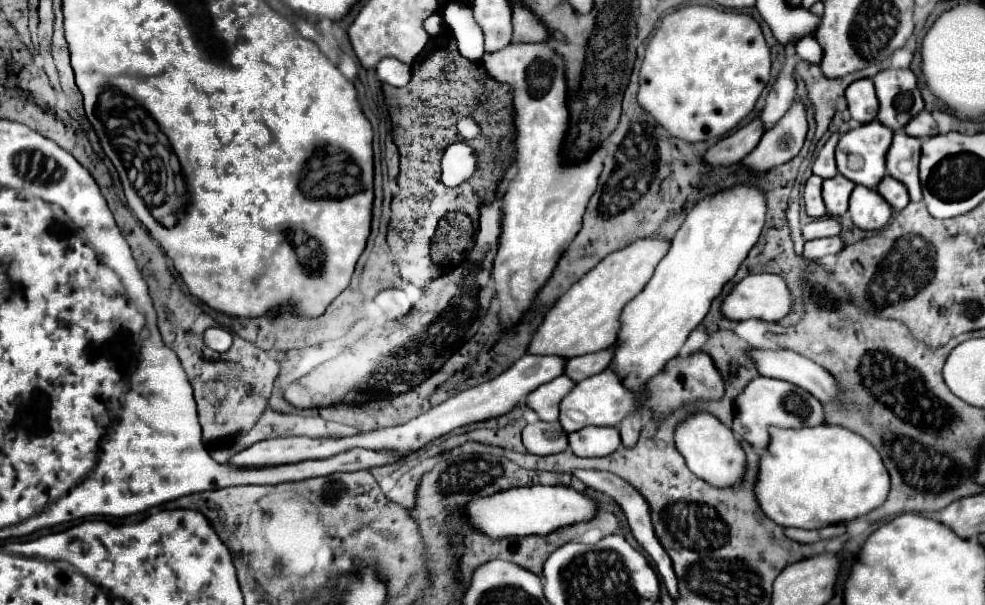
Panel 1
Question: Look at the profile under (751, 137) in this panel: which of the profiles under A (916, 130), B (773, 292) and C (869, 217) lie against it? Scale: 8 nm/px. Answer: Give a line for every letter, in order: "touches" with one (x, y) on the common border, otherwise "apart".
A: apart
B: apart
C: apart

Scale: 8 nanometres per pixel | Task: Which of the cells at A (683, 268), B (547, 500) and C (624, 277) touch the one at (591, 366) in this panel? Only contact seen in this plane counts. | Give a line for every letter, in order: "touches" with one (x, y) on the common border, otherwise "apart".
A: touches (614, 354)
B: apart
C: touches (592, 351)

